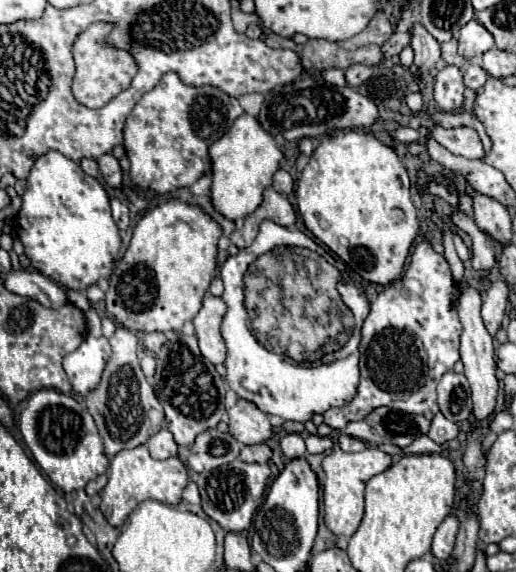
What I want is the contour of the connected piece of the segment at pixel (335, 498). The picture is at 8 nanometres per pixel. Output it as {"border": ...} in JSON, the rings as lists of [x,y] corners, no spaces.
{"border":[[[335,446],[329,456],[323,460],[323,470],[325,470],[325,486],[323,486],[323,508],[325,508],[325,524],[335,536],[347,536],[351,538],[361,520],[363,520],[363,490],[365,484],[371,476],[383,472],[391,464],[391,456],[381,452],[377,446],[375,448],[365,448],[363,452],[343,452],[339,446]]]}

